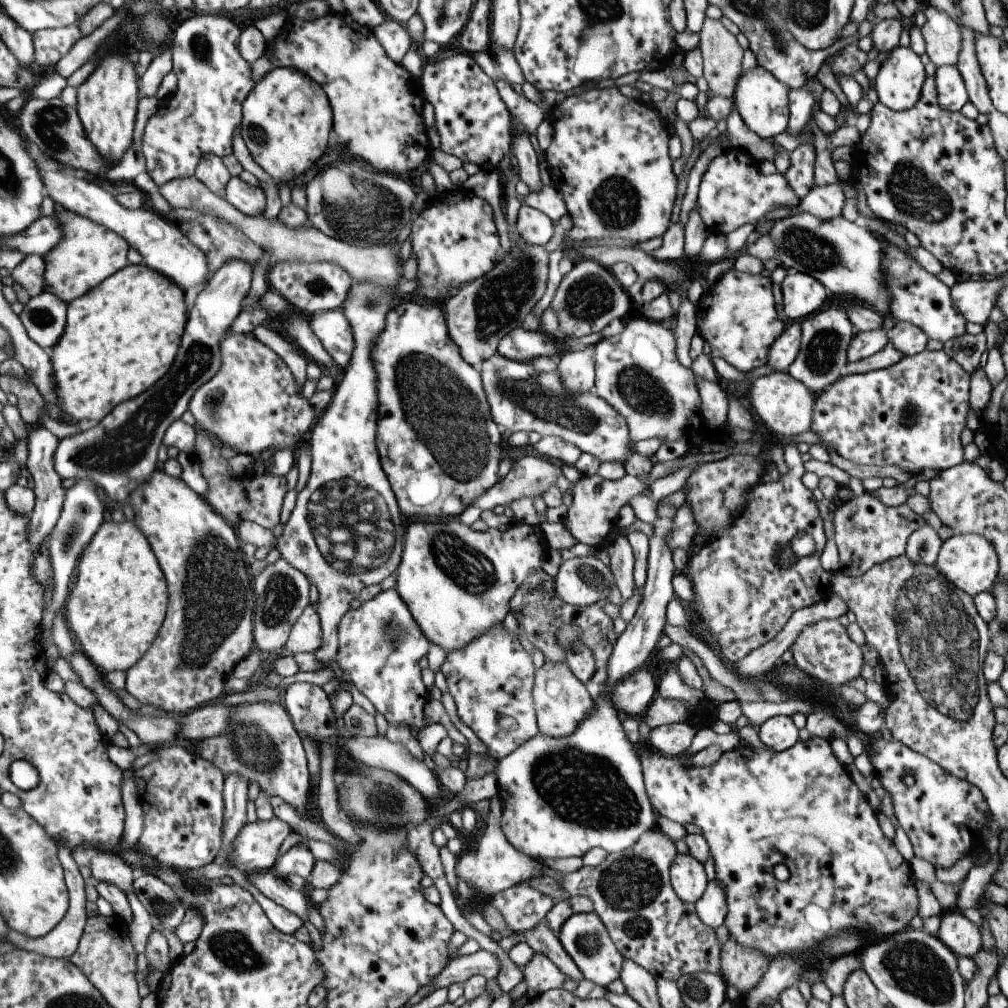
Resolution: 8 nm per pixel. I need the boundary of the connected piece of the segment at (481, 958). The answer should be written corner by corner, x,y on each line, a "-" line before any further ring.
482,949
473,950
471,955
449,959
441,973
430,983
435,989
448,988
454,983
465,983
471,976
480,975
490,980
498,972
497,958

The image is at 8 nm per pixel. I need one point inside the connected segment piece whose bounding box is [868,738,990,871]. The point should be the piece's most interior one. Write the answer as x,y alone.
941,815

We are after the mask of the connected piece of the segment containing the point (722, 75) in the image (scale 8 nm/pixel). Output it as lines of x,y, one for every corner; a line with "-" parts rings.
704,18
701,29
698,31
698,49
703,59
703,75
708,90
713,95
732,101
732,95
737,78
742,74
741,58
743,51
737,44
735,36
732,36
721,25
720,20

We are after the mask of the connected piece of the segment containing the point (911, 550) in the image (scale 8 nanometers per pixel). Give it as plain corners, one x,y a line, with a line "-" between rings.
924,524
911,532
906,541
904,554
913,564
933,565
937,560
942,540
931,526

